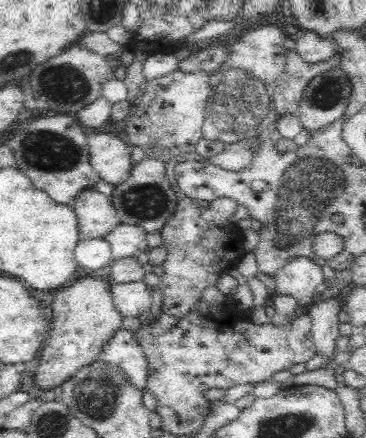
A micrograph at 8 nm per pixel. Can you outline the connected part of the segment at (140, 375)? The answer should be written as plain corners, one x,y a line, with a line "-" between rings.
118,329
100,350
98,360
126,372
131,385
145,389
148,360
135,333
130,329

